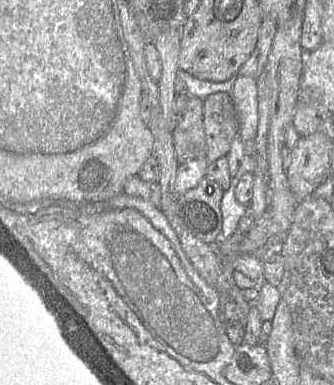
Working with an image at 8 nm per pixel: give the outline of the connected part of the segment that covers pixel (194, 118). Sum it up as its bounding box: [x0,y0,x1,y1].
[172,96,206,164]

